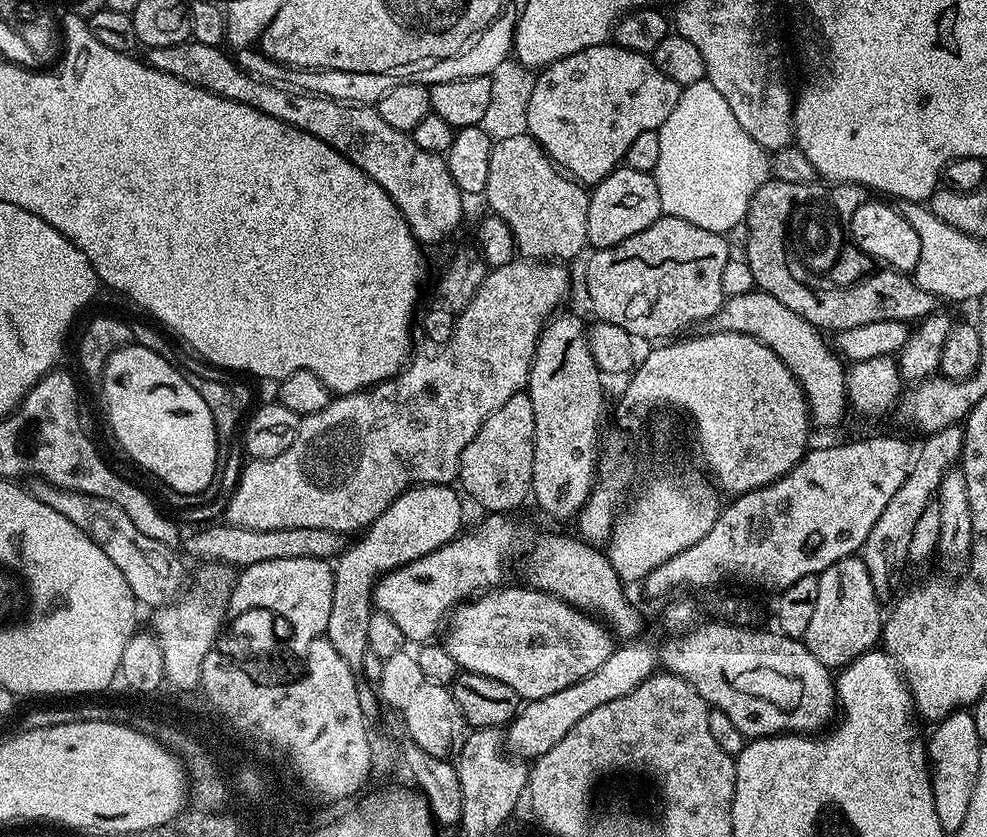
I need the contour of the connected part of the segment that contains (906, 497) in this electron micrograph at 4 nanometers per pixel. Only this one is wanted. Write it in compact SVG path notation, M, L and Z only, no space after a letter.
M960 424L946 426L931 433L925 440L928 441L915 453L912 467L902 486L898 486L898 491L891 496L890 502L886 502L886 510L882 510L878 522L874 522L874 530L866 534L866 540L858 551L860 561L866 570L870 570L870 582L874 582L877 597L884 602L893 599L892 591L900 580L900 571L904 564L909 563L910 538L918 518L922 518L922 514L933 503L942 478L964 454L964 430Z

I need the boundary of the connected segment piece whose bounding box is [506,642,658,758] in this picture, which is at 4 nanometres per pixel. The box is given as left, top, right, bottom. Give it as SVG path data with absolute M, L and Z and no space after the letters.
M624 642L619 645L586 678L574 682L574 686L566 686L566 690L558 690L558 694L550 694L546 698L529 700L516 713L512 723L506 728L506 748L509 753L520 758L535 758L546 754L553 746L558 746L590 710L598 710L598 706L606 706L606 702L614 702L614 698L622 698L622 694L630 694L642 682L654 675L658 668L658 652L655 647L640 642Z

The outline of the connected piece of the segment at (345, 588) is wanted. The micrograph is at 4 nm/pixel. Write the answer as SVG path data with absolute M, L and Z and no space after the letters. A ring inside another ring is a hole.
M417 484L408 488L401 496L394 498L386 510L382 510L380 519L363 529L362 535L356 538L361 540L353 539L335 561L332 573L334 594L330 602L326 639L354 670L361 667L363 656L368 652L366 633L374 611L372 592L376 589L376 581L385 572L405 568L410 562L457 539L465 527L464 508L460 500L461 493L446 484ZM396 520L408 521L395 532L392 527Z

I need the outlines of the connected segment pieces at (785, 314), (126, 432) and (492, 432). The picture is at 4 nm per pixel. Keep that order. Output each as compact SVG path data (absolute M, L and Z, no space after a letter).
M753 290L727 297L710 324L717 332L746 334L770 346L800 383L800 389L808 399L808 415L815 427L817 424L820 428L832 428L843 418L848 408L848 391L844 385L845 361L829 341L828 344L824 341L825 333L794 314L790 306L782 306L778 298Z
M133 342L110 354L102 383L108 424L138 467L184 496L196 496L211 484L213 487L218 476L214 418L187 375L184 377L162 353Z
M527 391L519 392L503 406L498 406L498 410L494 410L486 422L482 422L470 446L462 450L458 484L463 495L467 499L469 496L478 507L485 508L485 513L515 513L515 508L524 499L527 501L532 491L535 441L534 406Z

